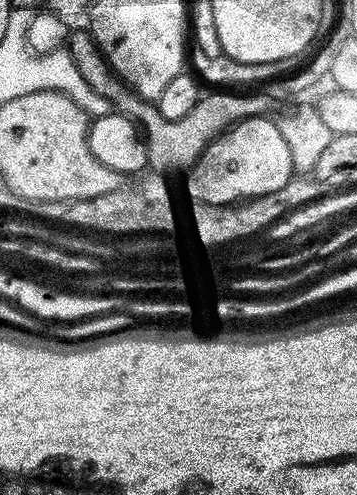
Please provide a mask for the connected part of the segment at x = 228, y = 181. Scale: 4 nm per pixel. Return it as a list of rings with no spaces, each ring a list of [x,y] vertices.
[[[264,115],[242,119],[214,138],[185,176],[188,200],[212,205],[249,201],[258,195],[276,193],[276,189],[295,178],[292,149],[283,128],[272,120]]]

